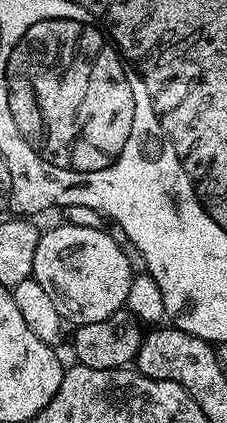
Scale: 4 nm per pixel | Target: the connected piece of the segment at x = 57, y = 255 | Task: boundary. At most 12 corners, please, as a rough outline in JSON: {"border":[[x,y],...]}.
{"border":[[60,225],[31,277],[66,323],[107,320],[135,273],[104,229]]}

